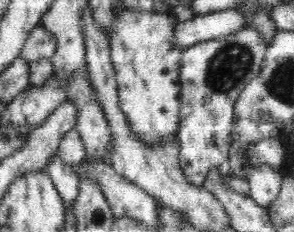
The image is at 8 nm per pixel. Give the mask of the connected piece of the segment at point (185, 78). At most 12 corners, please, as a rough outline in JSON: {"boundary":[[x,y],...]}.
{"boundary":[[250,17],[183,48],[181,171],[203,186],[229,161],[234,109],[261,72]]}

